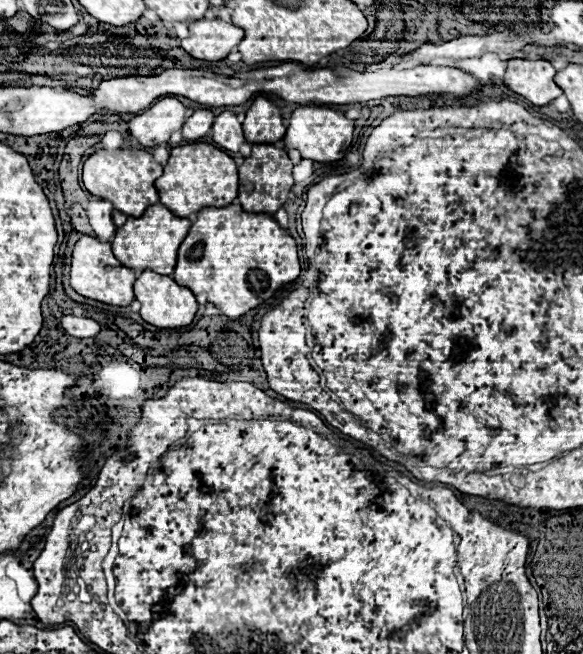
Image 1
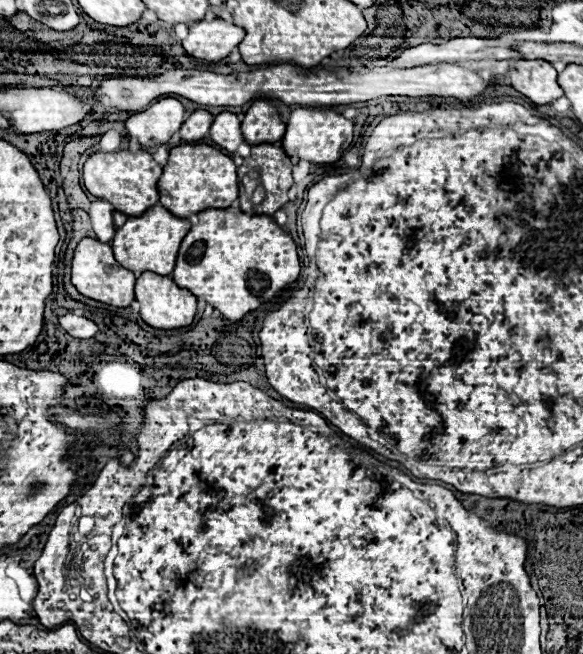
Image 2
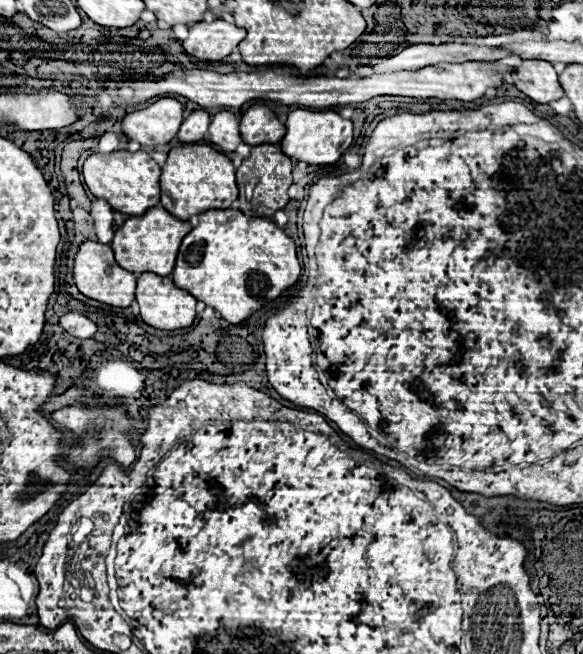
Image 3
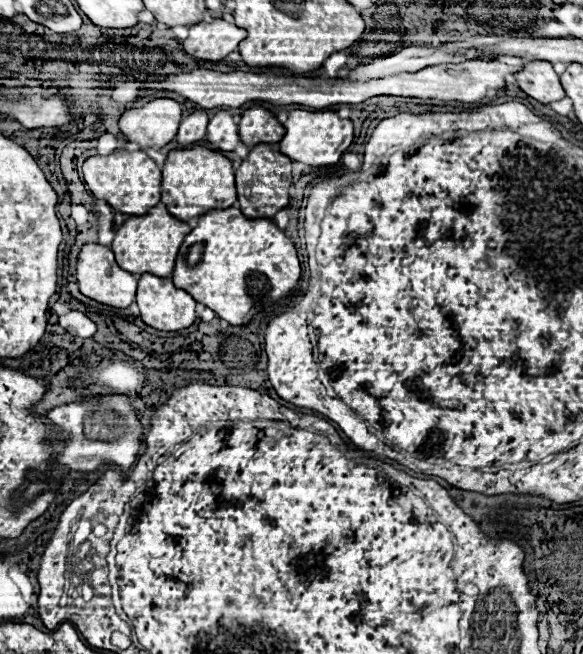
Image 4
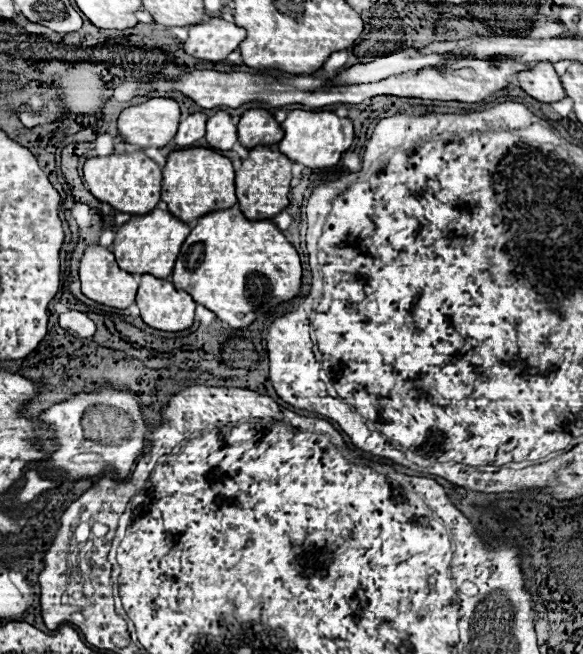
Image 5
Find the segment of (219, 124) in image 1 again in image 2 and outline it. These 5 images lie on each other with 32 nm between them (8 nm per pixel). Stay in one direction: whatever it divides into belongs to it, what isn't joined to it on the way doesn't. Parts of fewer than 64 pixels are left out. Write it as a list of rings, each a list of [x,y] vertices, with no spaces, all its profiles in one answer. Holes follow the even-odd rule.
[[[220,112],[214,116],[210,126],[210,138],[214,144],[222,146],[228,152],[236,152],[238,144],[244,142],[240,132],[240,120],[232,112]]]

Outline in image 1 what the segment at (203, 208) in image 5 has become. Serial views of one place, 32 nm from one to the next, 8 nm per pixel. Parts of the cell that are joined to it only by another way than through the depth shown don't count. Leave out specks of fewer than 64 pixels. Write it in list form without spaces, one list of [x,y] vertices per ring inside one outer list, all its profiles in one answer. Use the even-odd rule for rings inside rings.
[[[186,144],[172,148],[170,160],[164,166],[164,174],[156,182],[160,204],[182,218],[188,218],[202,208],[230,206],[238,196],[236,168],[238,166],[228,154],[210,144]]]

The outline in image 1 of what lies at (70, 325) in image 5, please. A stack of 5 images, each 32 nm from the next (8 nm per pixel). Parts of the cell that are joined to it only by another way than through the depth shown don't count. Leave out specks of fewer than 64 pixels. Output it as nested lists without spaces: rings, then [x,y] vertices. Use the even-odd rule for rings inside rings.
[[[72,314],[62,316],[60,324],[74,338],[94,338],[100,332],[98,322],[94,322],[90,318],[78,318],[78,316],[72,316]]]

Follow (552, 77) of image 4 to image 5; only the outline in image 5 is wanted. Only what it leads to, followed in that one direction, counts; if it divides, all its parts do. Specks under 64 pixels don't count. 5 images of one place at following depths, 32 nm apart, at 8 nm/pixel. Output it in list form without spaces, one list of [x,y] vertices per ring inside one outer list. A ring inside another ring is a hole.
[[[536,62],[536,66],[532,70],[524,70],[518,74],[518,82],[522,86],[522,90],[540,100],[540,102],[558,102],[562,100],[564,88],[560,84],[560,76],[556,74],[556,70],[552,68],[550,62]]]

